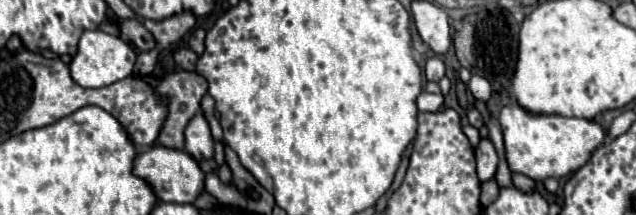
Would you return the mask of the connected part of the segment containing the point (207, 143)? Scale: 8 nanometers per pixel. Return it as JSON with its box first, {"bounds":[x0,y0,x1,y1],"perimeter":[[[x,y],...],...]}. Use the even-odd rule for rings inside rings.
{"bounds":[185,113,213,159],"perimeter":[[[201,113],[195,115],[195,119],[191,119],[191,123],[185,129],[185,149],[197,159],[213,159],[213,137],[209,131],[209,123],[205,121],[205,117]]]}

